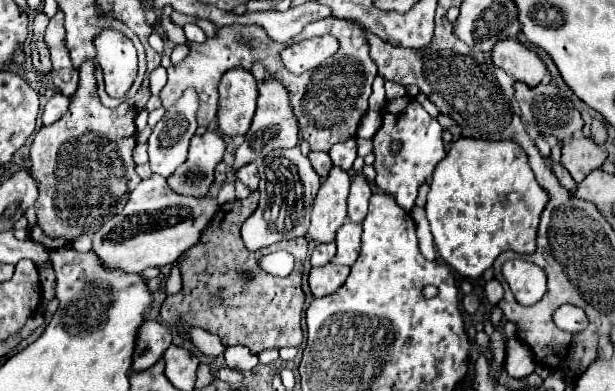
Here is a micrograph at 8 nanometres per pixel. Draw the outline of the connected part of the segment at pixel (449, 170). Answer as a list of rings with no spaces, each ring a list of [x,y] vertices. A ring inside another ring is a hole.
[[[458,139],[434,169],[426,217],[440,257],[462,277],[480,279],[500,253],[536,251],[536,229],[546,203],[548,193],[534,179],[520,145]]]

